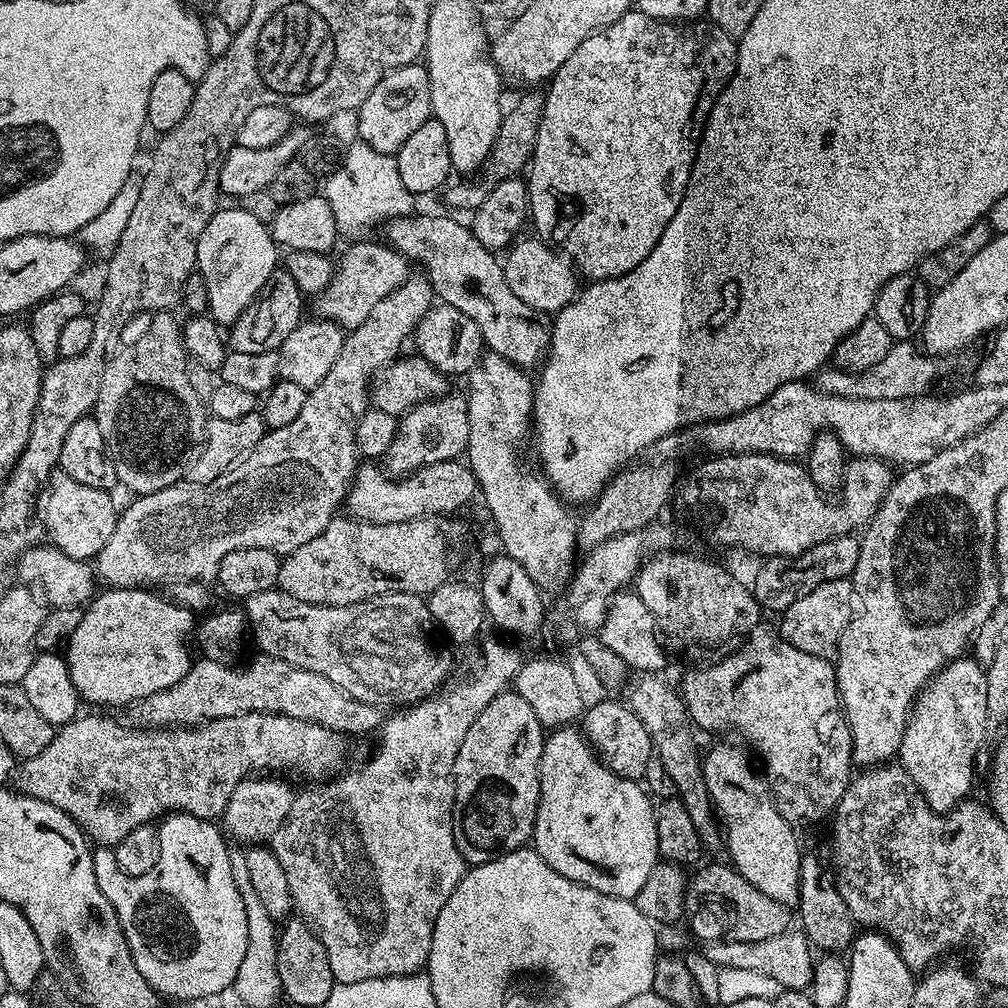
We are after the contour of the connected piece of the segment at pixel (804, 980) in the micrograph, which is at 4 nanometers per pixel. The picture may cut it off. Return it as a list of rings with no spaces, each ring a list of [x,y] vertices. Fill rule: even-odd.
[[[789,930],[774,938],[762,938],[762,942],[730,942],[718,940],[707,945],[704,956],[717,969],[736,967],[743,970],[754,970],[766,974],[781,984],[784,990],[804,990],[811,985],[814,973],[813,945],[800,930]]]

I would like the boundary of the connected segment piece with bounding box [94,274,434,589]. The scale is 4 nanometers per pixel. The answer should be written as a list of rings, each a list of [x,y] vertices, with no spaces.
[[[409,275],[398,290],[374,306],[374,311],[366,317],[362,326],[351,329],[345,335],[342,354],[338,354],[326,378],[322,378],[318,386],[308,389],[306,406],[302,406],[298,418],[294,418],[290,426],[265,431],[262,442],[258,442],[255,450],[214,478],[214,482],[181,482],[154,494],[136,496],[133,504],[117,515],[110,542],[106,542],[99,556],[95,557],[94,571],[97,577],[103,583],[105,580],[109,589],[142,588],[151,585],[151,580],[212,582],[216,580],[222,558],[233,550],[261,548],[287,554],[310,542],[310,538],[318,538],[318,534],[322,534],[322,530],[326,530],[328,523],[336,519],[341,511],[356,476],[356,427],[370,407],[372,377],[401,355],[400,347],[407,340],[409,343],[420,320],[433,304],[432,283],[427,276]]]

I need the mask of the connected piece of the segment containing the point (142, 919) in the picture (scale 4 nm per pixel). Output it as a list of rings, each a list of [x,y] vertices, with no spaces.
[[[174,812],[165,815],[159,821],[158,842],[160,843],[158,862],[154,862],[154,866],[149,872],[135,878],[130,874],[126,874],[116,865],[116,853],[111,847],[97,847],[93,851],[92,857],[94,858],[94,878],[98,882],[98,890],[102,890],[106,902],[110,902],[110,906],[114,906],[118,922],[124,928],[126,942],[130,946],[132,961],[138,966],[148,985],[161,997],[167,998],[169,996],[172,1000],[204,1000],[207,996],[216,996],[219,992],[226,991],[227,988],[229,991],[235,985],[238,966],[242,966],[242,957],[246,954],[246,942],[248,941],[248,935],[246,934],[246,906],[242,902],[242,894],[238,894],[238,886],[234,886],[234,874],[230,870],[229,841],[226,839],[225,833],[213,821],[203,820],[185,812]]]

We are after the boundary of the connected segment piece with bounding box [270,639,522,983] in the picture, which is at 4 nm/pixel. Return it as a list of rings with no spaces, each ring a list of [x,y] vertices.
[[[483,640],[479,641],[479,644],[481,643],[480,668],[474,669],[472,676],[458,681],[449,692],[444,692],[441,696],[433,695],[431,698],[425,698],[411,710],[399,711],[402,713],[398,716],[389,715],[379,729],[380,745],[377,746],[376,753],[357,772],[345,771],[327,782],[317,783],[309,792],[301,791],[290,806],[290,814],[286,822],[282,822],[282,826],[272,835],[270,847],[278,862],[282,862],[282,870],[286,870],[286,882],[290,882],[295,911],[315,930],[322,946],[326,946],[326,954],[330,958],[330,970],[337,983],[366,982],[367,979],[380,979],[383,976],[414,975],[427,965],[430,942],[434,938],[434,922],[438,922],[438,914],[442,914],[442,906],[446,906],[446,898],[454,894],[458,882],[466,871],[466,861],[454,842],[454,802],[456,801],[454,762],[458,758],[458,750],[462,750],[462,738],[466,738],[466,730],[474,726],[474,718],[478,718],[478,714],[482,714],[482,710],[490,706],[492,699],[515,681],[522,663],[522,655],[520,656],[518,649],[511,648],[500,640]]]

